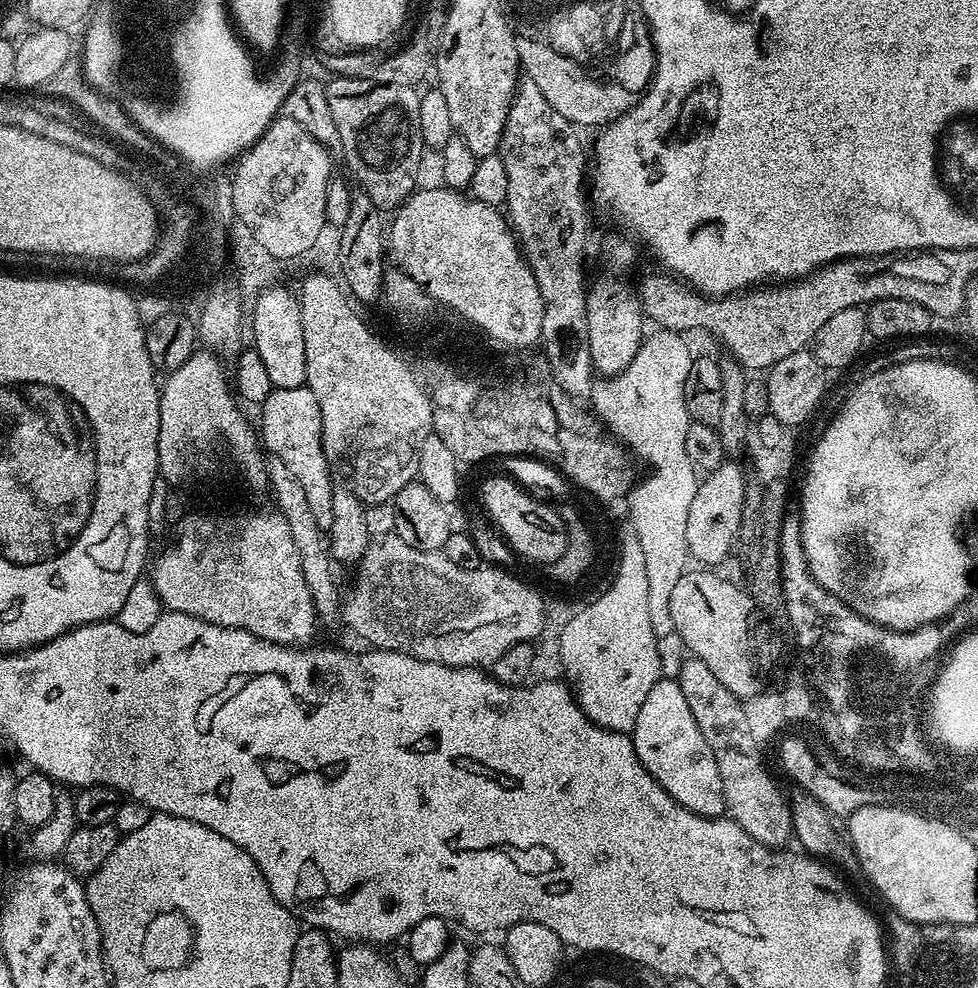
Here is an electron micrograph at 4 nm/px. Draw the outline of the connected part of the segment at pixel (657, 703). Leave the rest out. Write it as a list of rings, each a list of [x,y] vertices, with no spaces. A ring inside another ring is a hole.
[[[661,678],[646,694],[642,710],[638,710],[638,722],[631,733],[632,745],[642,765],[679,804],[699,816],[720,818],[725,815],[721,775],[717,763],[694,722],[689,703],[679,689],[676,678]]]

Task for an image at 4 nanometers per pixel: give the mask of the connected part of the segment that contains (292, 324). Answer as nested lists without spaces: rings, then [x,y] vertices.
[[[268,287],[258,298],[252,314],[250,340],[258,354],[262,354],[273,388],[302,388],[306,384],[306,342],[302,334],[300,301],[280,287]]]

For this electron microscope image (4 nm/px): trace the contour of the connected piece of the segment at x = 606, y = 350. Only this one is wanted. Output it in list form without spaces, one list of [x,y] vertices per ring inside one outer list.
[[[600,280],[587,289],[588,305],[586,306],[586,322],[588,323],[588,349],[592,359],[593,369],[601,372],[601,377],[617,376],[638,354],[640,345],[646,339],[644,324],[646,317],[642,300],[624,284],[616,280]]]

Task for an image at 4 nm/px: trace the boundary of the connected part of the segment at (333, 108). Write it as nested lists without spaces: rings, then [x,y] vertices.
[[[373,83],[366,88],[365,92],[352,92],[349,96],[329,95],[330,112],[342,138],[342,160],[356,175],[359,191],[366,193],[370,202],[381,210],[395,210],[417,191],[416,179],[420,176],[420,163],[426,153],[420,125],[421,93],[410,84]]]

